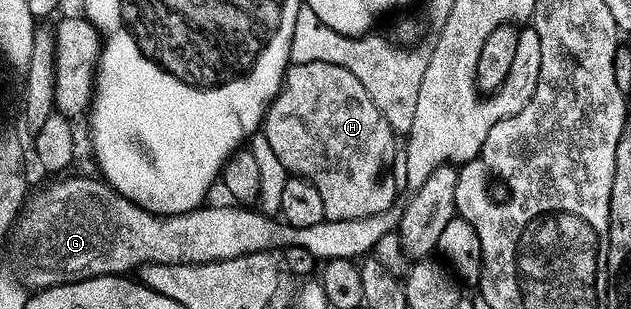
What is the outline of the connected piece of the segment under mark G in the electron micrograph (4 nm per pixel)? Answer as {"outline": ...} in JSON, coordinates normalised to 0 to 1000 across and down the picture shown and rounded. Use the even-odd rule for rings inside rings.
{"outline":[[[116,570],[84,595],[67,634],[51,638],[36,699],[40,741],[33,751],[33,880],[48,935],[86,932],[95,919],[117,919],[152,893],[198,893],[216,883],[228,854],[326,854],[342,841],[365,841],[406,816],[431,819],[433,803],[450,809],[480,796],[506,848],[544,835],[564,845],[593,812],[601,770],[624,748],[635,718],[635,673],[624,667],[593,699],[571,699],[555,712],[507,712],[499,731],[469,738],[444,706],[395,667],[330,673],[320,667],[282,699],[247,699],[242,686],[212,660],[203,631],[190,634],[165,579],[146,583],[141,570]]]}

